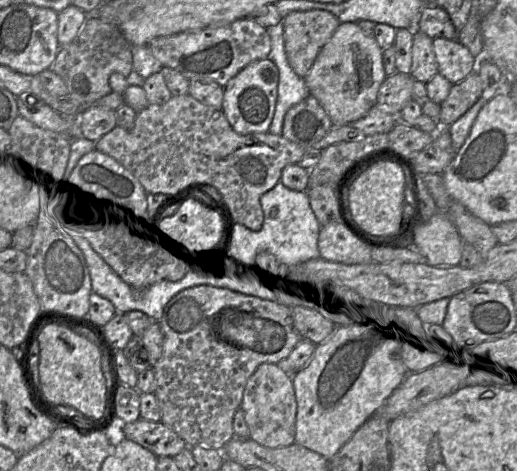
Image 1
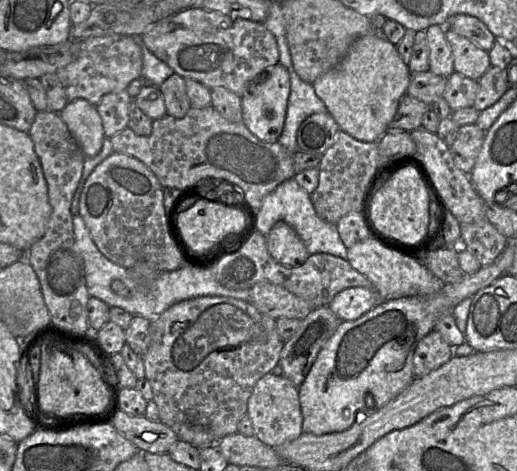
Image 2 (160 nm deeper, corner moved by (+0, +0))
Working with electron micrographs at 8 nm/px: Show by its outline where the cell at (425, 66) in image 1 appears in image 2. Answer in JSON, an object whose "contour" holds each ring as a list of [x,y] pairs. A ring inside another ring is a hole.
{"contour":[[[431,25],[426,29],[429,46],[429,71],[443,77],[448,77],[454,71],[453,54],[445,37],[445,26]]]}

